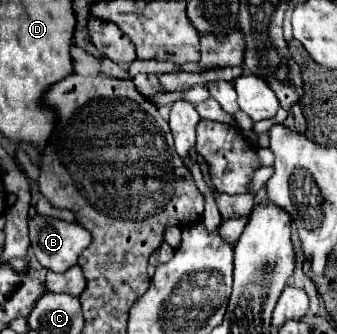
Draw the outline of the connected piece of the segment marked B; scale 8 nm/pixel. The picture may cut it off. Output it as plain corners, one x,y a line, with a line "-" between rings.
48,215
30,217
30,251
42,267
66,271
76,265
80,253
90,245
92,237
78,223
68,223

